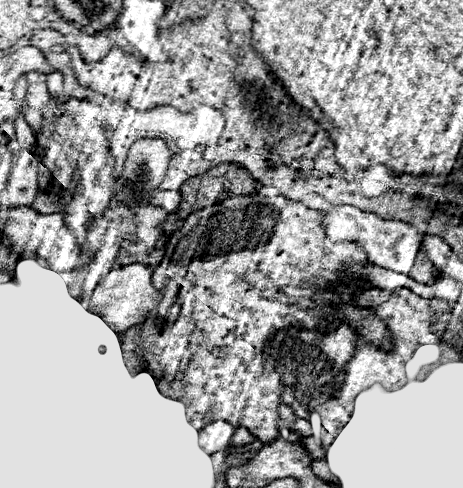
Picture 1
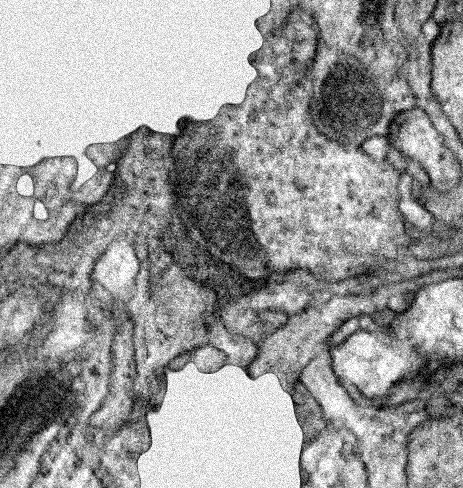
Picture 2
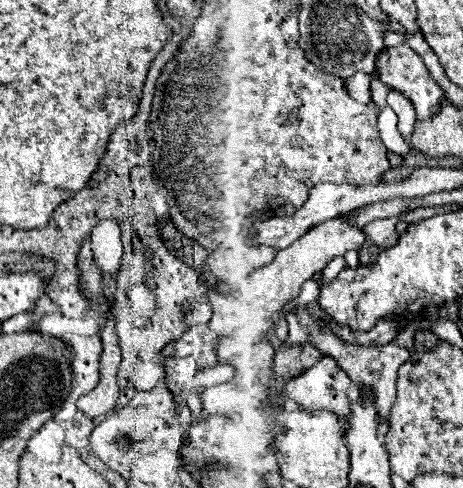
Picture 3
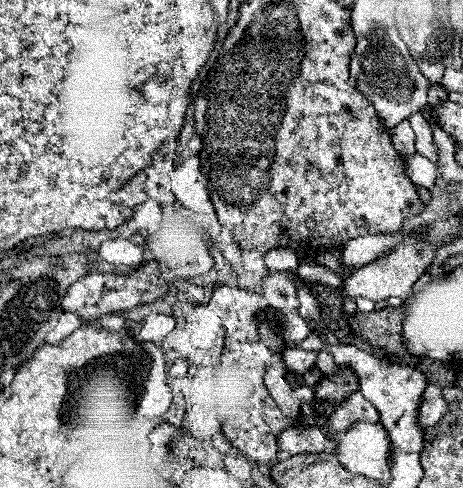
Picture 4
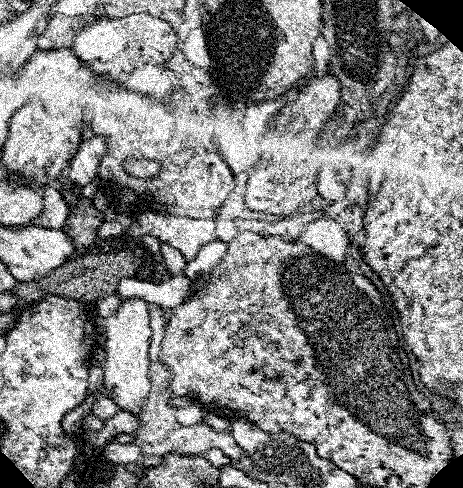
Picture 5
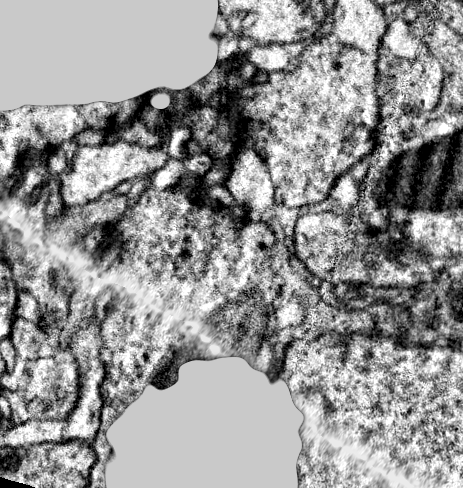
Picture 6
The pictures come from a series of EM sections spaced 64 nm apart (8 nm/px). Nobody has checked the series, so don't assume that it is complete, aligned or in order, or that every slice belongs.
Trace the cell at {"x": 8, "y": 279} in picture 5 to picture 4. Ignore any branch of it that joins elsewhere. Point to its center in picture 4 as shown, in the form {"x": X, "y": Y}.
{"x": 433, "y": 408}

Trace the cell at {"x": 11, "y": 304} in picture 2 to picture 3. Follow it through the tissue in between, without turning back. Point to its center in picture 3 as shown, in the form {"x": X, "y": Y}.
{"x": 12, "y": 295}

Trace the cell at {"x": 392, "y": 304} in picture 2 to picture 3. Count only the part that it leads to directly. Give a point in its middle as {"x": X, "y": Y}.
{"x": 383, "y": 233}

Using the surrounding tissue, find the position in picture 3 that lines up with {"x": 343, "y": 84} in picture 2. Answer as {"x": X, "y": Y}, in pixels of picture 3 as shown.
{"x": 327, "y": 21}

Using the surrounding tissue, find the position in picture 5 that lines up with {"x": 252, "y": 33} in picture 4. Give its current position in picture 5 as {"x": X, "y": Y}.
{"x": 396, "y": 381}

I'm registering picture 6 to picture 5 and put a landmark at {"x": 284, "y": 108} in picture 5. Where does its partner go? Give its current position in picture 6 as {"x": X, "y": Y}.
{"x": 406, "y": 237}

